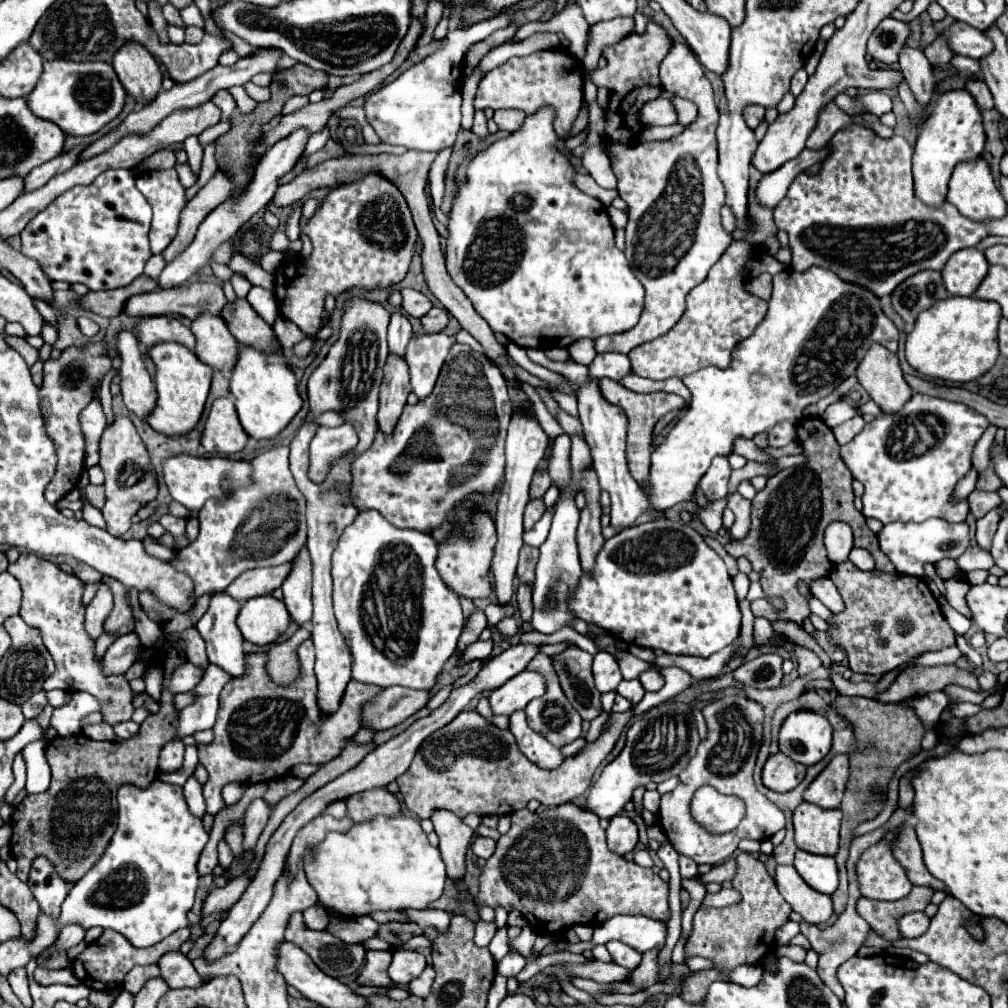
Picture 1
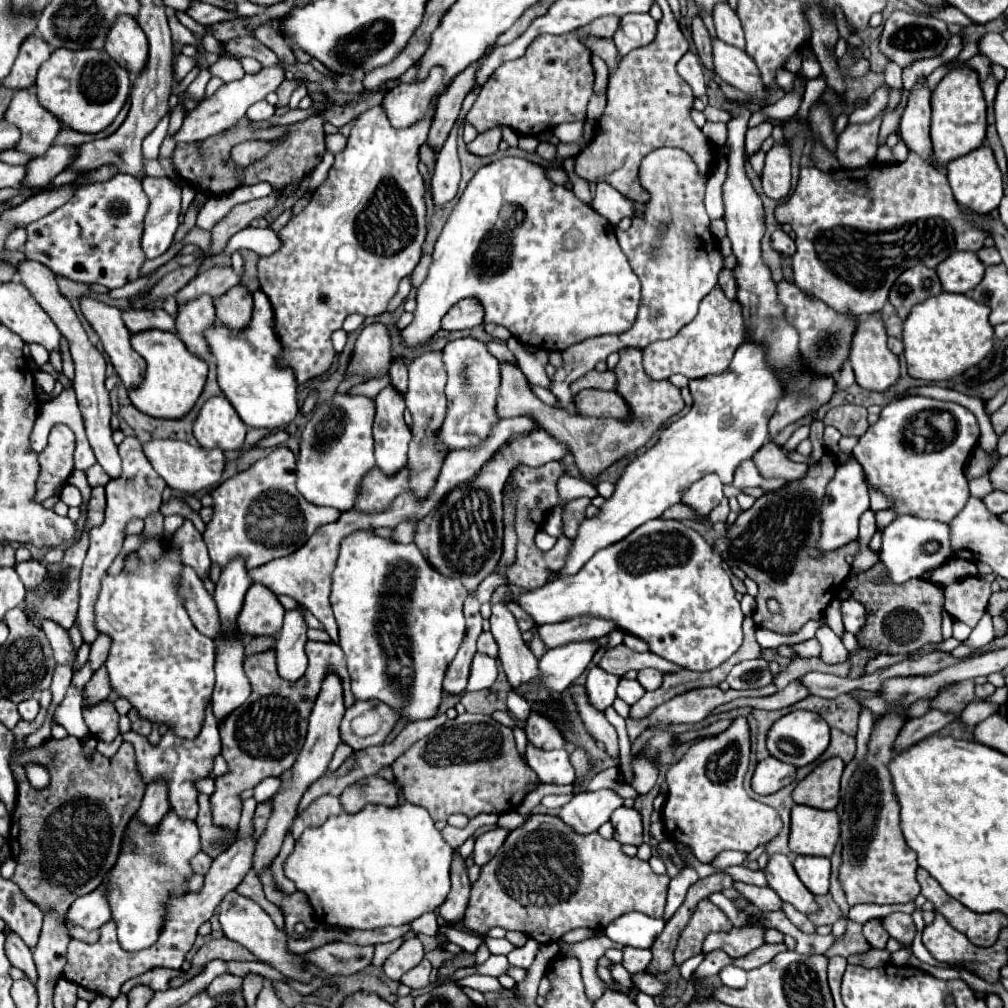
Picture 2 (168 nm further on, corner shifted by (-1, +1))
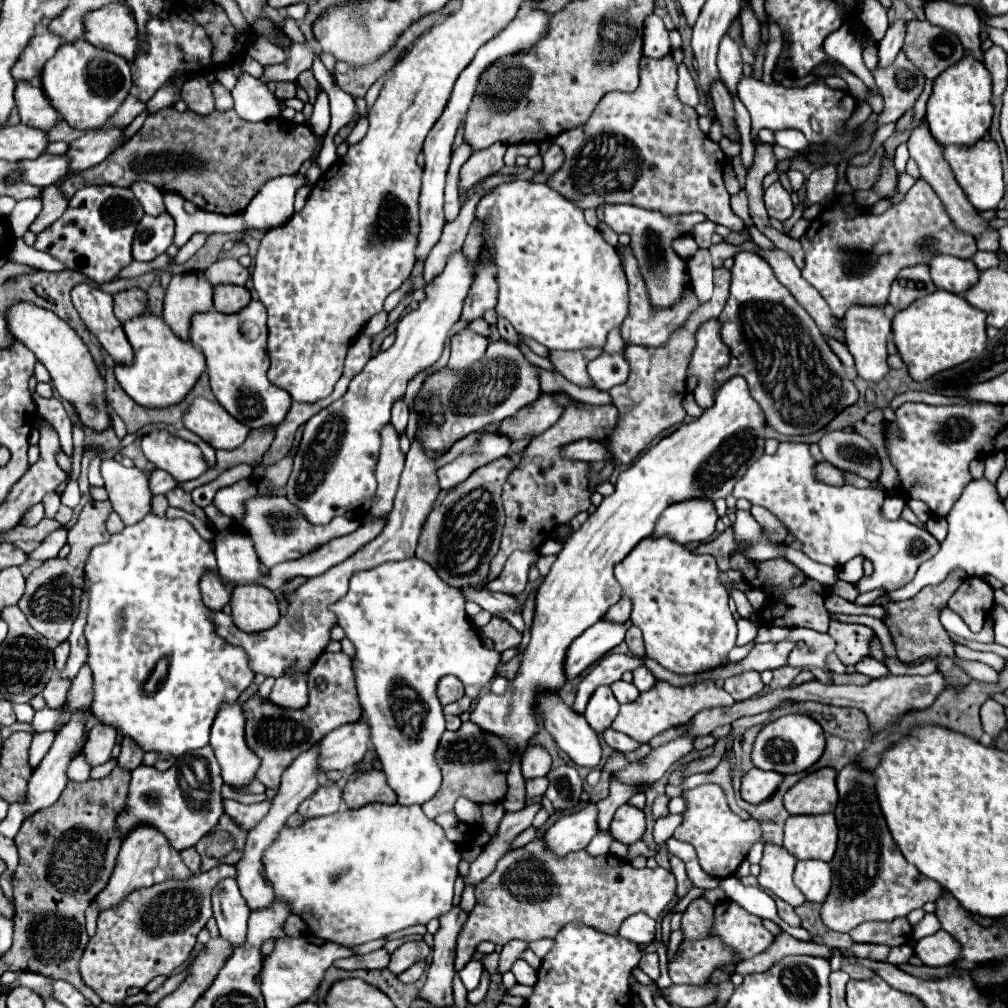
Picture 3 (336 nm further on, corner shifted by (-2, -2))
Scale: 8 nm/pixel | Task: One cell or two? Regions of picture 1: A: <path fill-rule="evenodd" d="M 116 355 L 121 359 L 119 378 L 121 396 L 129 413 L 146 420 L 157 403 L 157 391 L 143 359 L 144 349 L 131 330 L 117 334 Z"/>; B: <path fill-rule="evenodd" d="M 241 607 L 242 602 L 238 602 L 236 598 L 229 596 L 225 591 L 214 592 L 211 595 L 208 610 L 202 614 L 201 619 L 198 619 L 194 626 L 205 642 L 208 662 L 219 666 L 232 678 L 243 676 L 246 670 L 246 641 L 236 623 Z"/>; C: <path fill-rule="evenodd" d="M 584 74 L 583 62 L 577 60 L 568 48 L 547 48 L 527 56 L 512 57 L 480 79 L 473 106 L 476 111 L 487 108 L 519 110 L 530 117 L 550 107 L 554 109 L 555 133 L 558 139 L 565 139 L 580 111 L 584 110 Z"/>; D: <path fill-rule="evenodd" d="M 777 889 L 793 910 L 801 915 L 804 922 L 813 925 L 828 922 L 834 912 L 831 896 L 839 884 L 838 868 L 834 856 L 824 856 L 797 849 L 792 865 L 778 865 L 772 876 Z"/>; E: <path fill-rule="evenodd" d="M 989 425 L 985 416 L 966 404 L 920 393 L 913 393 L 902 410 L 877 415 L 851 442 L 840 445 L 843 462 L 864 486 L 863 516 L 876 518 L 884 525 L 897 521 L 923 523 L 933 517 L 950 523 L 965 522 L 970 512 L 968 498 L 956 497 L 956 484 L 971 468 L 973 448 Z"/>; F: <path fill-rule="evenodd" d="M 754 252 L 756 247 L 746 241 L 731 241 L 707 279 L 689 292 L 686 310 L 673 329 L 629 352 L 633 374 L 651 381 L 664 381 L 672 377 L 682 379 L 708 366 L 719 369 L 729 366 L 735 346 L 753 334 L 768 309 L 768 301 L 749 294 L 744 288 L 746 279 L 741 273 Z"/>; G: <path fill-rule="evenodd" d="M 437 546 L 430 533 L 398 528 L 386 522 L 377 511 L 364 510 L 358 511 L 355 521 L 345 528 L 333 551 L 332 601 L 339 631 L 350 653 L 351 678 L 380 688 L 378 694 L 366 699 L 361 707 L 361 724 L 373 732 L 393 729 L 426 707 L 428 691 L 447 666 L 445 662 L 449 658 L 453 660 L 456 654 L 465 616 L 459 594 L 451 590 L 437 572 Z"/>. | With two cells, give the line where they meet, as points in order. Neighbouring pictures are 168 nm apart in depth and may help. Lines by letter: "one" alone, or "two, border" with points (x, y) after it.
A: one
B: one
C: one
D: two, border (792, 865), (809, 885), (830, 896)
E: one
F: one
G: two, border (380, 689), (391, 685), (399, 685), (427, 692)

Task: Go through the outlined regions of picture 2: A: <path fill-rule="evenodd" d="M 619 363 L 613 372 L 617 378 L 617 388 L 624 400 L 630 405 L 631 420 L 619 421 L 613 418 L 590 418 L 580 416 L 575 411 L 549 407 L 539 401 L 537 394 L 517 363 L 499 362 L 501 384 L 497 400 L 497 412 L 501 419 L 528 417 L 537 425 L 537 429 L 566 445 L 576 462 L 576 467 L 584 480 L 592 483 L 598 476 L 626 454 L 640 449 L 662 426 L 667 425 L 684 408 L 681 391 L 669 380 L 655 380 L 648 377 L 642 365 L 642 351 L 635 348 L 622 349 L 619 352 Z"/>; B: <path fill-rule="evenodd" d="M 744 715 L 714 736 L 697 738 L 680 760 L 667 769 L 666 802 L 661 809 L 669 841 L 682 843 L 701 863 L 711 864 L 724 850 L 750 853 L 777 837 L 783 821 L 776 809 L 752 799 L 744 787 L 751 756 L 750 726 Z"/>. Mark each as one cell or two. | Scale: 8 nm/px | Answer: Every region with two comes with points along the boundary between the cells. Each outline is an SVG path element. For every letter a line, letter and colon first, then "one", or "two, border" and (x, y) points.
A: one
B: one

